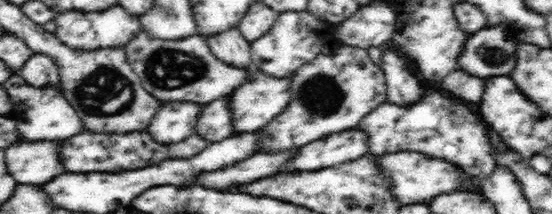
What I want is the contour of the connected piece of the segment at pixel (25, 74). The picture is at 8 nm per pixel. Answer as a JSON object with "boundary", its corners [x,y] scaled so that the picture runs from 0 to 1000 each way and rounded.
{"boundary":[[[62,248],[36,318],[33,346],[58,411],[105,407],[107,341],[98,285],[82,252]]]}

